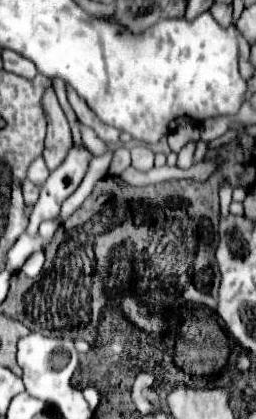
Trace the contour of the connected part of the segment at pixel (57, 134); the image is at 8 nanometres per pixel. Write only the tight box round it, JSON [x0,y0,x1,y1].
[42,87,72,171]

